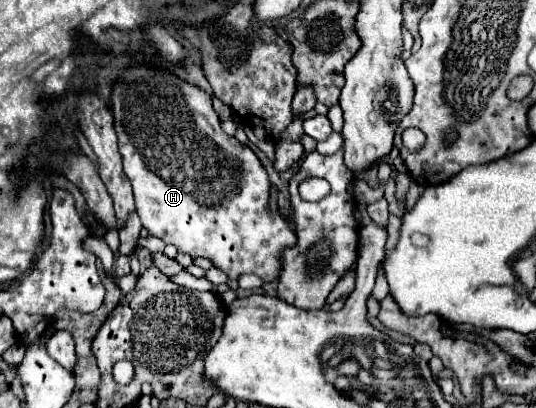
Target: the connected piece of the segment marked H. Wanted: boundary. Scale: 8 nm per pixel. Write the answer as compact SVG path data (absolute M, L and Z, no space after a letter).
M142 65L124 71L122 79L114 85L112 111L124 173L134 187L136 213L150 235L176 245L180 253L190 257L210 259L214 267L226 271L230 279L242 273L254 273L264 282L278 279L280 253L294 246L297 237L282 215L268 213L268 173L250 147L244 147L236 137L222 131L212 107L212 97L166 71Z

